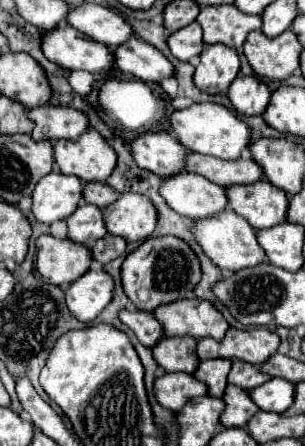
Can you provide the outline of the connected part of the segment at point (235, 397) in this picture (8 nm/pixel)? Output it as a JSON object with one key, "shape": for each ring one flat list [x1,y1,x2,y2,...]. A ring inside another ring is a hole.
{"shape":[[233,384,227,386,225,396,223,396,227,408,221,416,221,424,231,428,231,426,247,426,247,422,259,412,255,404,249,400,249,392,243,388,237,388]]}

